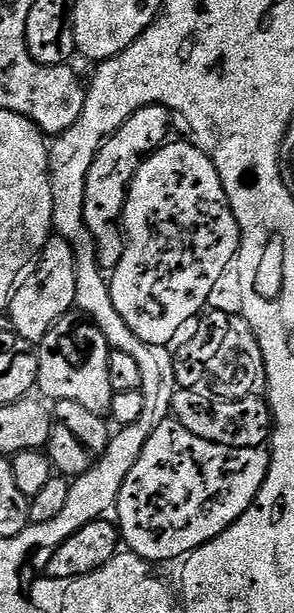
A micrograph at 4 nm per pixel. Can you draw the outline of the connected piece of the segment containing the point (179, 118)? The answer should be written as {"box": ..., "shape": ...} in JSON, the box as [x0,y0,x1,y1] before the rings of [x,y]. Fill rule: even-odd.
{"box":[84,99,206,273],"shape":[[[150,99],[150,103],[145,103],[139,111],[132,113],[128,127],[129,130],[142,131],[146,126],[156,126],[158,118],[162,118],[162,135],[126,135],[110,127],[106,135],[98,135],[98,147],[94,147],[94,155],[90,155],[90,167],[86,167],[88,181],[84,185],[84,221],[88,233],[92,233],[98,264],[103,272],[113,273],[124,256],[126,236],[122,213],[130,183],[142,165],[148,159],[155,158],[160,148],[167,148],[168,145],[189,146],[202,151],[206,147],[206,143],[202,143],[202,135],[198,135],[198,127],[186,119],[186,111],[182,111],[182,107],[161,110],[161,104],[162,99]],[[174,127],[178,130],[175,135]]]}

